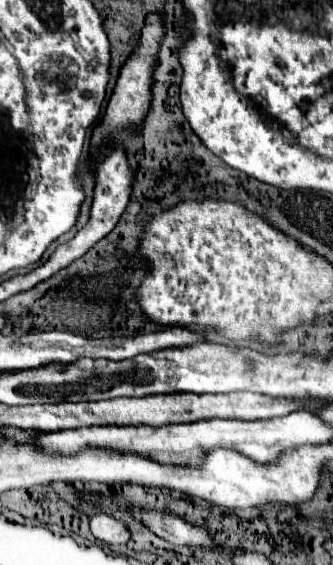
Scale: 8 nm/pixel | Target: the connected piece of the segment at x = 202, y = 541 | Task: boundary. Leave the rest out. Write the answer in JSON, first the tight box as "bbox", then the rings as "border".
{"bbox":[131,510,213,546],"border":[[[137,510],[131,512],[133,516],[139,516],[157,536],[161,536],[167,542],[173,544],[193,544],[193,546],[213,546],[207,530],[191,526],[183,518],[175,514],[161,514],[161,512],[149,512],[149,510]]]}

